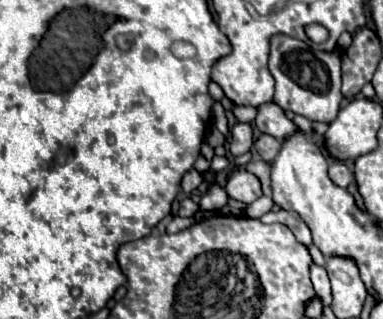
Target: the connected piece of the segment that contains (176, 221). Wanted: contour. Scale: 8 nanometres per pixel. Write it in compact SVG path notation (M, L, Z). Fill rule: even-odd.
M175 216L171 223L170 227L168 228L167 232L170 234L174 234L180 232L195 222L194 218L182 218L180 216Z

